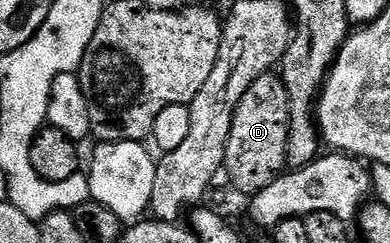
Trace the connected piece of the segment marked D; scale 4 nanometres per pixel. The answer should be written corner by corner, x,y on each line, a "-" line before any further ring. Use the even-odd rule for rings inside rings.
267,74
256,78
252,86
240,98
236,114
232,118
232,130
228,134
226,163
230,188
252,198
264,186
272,186
276,178
287,171
286,151
290,129
290,103
288,90
281,75

